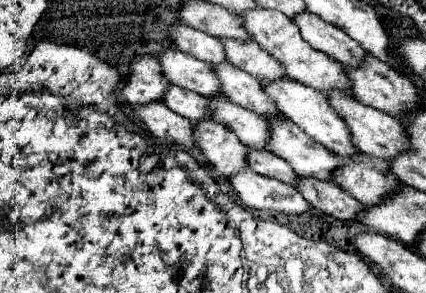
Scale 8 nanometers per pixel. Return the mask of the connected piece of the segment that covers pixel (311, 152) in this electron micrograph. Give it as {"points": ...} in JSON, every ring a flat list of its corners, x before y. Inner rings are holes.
{"points":[[272,118,268,120,268,128,272,134,270,148,274,150,274,154,290,162,298,176,332,180,332,172,342,166,336,154,326,150,322,144,314,142,292,120]]}

